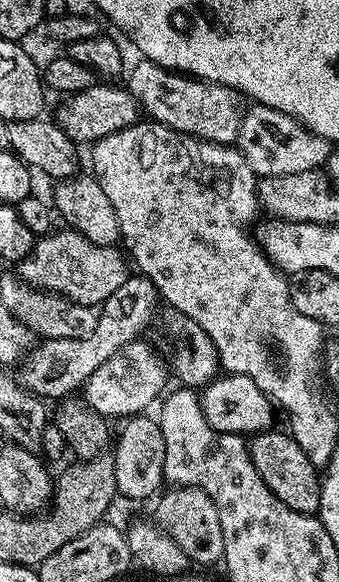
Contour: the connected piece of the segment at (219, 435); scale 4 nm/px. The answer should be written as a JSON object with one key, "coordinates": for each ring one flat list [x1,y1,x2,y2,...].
{"coordinates":[[180,386,177,392,170,392,163,397,158,415,166,442,165,481,177,488,201,488,203,484,261,484,264,479,252,461,249,441,247,444,243,435,234,432,216,432,200,409,199,395,191,387]]}

